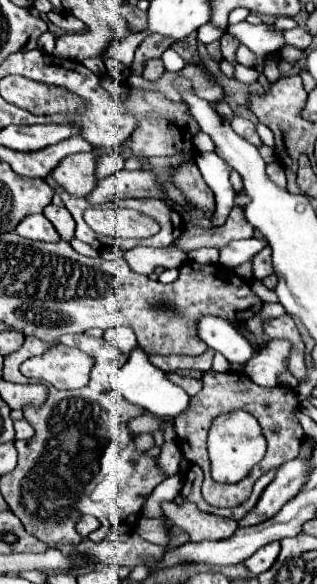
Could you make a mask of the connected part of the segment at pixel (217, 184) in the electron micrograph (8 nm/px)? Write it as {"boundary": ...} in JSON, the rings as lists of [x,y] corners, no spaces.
{"boundary":[[[215,152],[197,154],[195,162],[203,174],[203,180],[213,190],[215,200],[217,200],[217,210],[213,214],[213,226],[221,226],[225,222],[229,210],[235,204],[235,190],[229,180],[231,166],[227,166],[227,162],[223,158],[219,158]]]}

